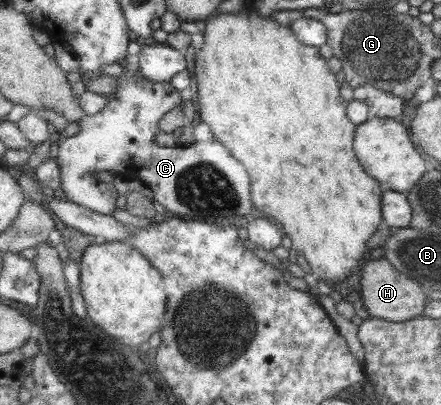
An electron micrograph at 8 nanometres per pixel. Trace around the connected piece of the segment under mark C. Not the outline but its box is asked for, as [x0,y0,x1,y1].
[55,55,250,223]

